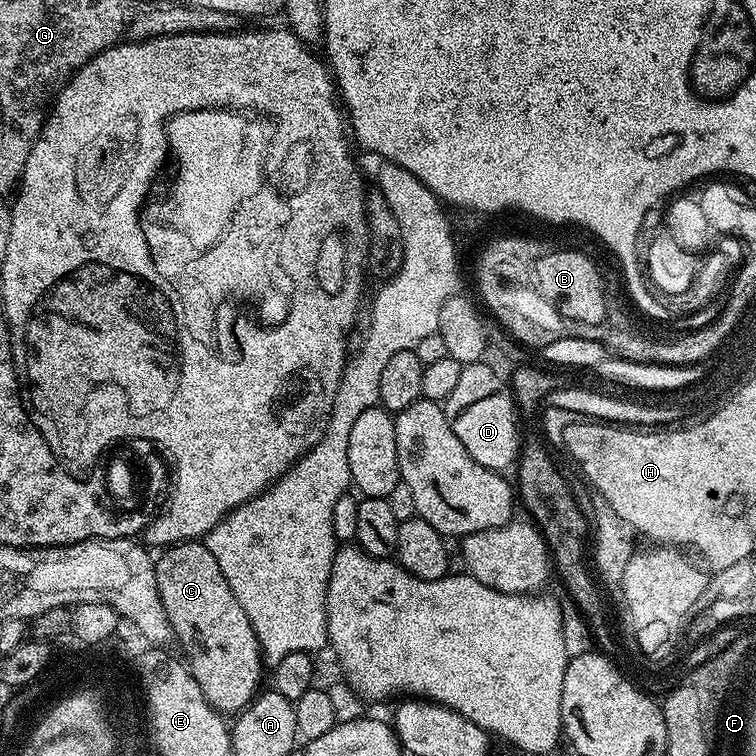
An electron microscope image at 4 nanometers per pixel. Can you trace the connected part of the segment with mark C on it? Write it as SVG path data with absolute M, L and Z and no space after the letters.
M185 542L165 547L156 560L156 581L175 643L180 643L180 648L184 651L183 659L192 672L192 677L198 682L202 694L221 714L243 712L258 694L261 687L260 675L266 672L266 665L260 655L260 643L254 634L254 626L250 626L246 610L242 610L238 598L234 598L230 582L226 582L222 570L218 570L214 554L210 554L203 542Z

